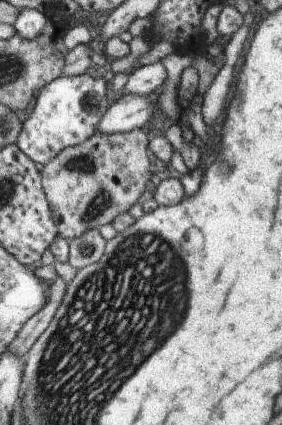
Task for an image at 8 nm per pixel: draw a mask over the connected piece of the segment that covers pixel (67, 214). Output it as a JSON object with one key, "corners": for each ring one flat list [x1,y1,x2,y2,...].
{"corners":[[145,128,132,130,125,134,100,135,99,133,95,133,88,141,62,150,55,158,44,164,44,168,41,171,41,186,43,187,45,198,49,203,52,219,57,227,57,235,60,238,72,241,73,239,82,237,94,228,100,228,107,223,112,223,120,214,128,213,131,207,138,203,138,199,145,191,146,183,151,179,149,172,149,142,150,137]]}

